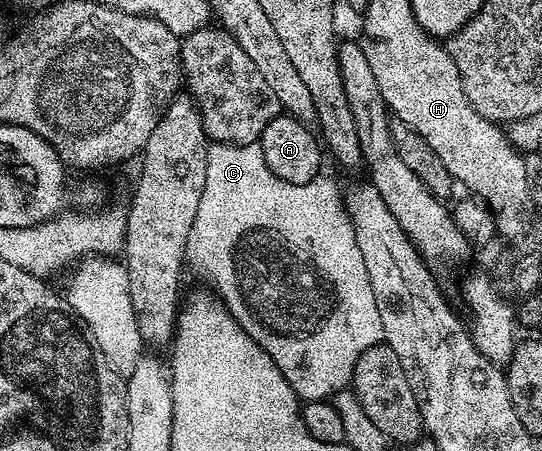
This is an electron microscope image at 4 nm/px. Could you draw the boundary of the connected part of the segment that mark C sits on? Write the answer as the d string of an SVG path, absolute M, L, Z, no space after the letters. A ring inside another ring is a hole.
M260 143L256 144L209 144L209 153L207 154L207 182L203 186L203 198L199 198L199 210L195 214L195 222L191 226L191 234L189 241L185 247L185 259L193 268L206 280L208 287L219 297L226 310L233 315L239 322L239 326L243 326L243 330L248 336L259 346L263 346L263 350L267 350L267 354L271 358L271 362L275 362L275 366L279 366L279 370L283 374L283 378L287 378L287 382L291 386L291 390L302 401L310 400L329 400L337 392L343 391L350 387L353 371L355 370L355 362L359 362L359 354L363 354L363 350L367 350L371 346L382 343L383 340L383 322L379 322L379 306L375 306L375 294L371 291L371 278L367 278L367 265L363 263L363 254L359 254L359 242L355 242L355 230L353 223L349 217L349 212L345 209L345 201L343 199L342 189L337 189L337 184L333 180L328 180L325 174L318 175L317 179L307 182L306 184L292 184L291 182L283 182L275 174L271 174L271 170L267 166L267 162L263 158L263 150Z

